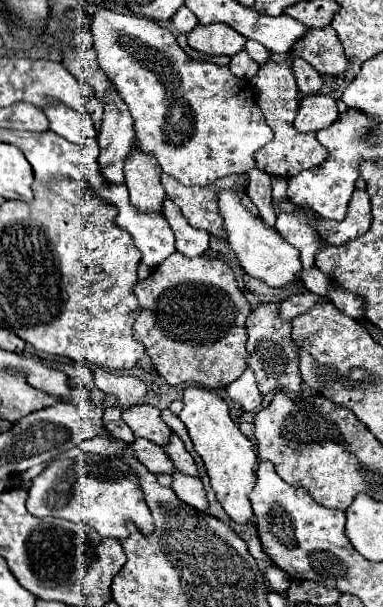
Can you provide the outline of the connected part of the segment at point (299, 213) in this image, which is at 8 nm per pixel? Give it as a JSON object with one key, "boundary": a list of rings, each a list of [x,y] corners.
{"boundary":[[[296,206],[294,212],[276,214],[276,228],[288,242],[292,242],[292,246],[300,250],[300,262],[304,270],[314,266],[316,254],[324,248],[320,234],[316,230],[318,218],[320,216],[314,210],[300,206]]]}

